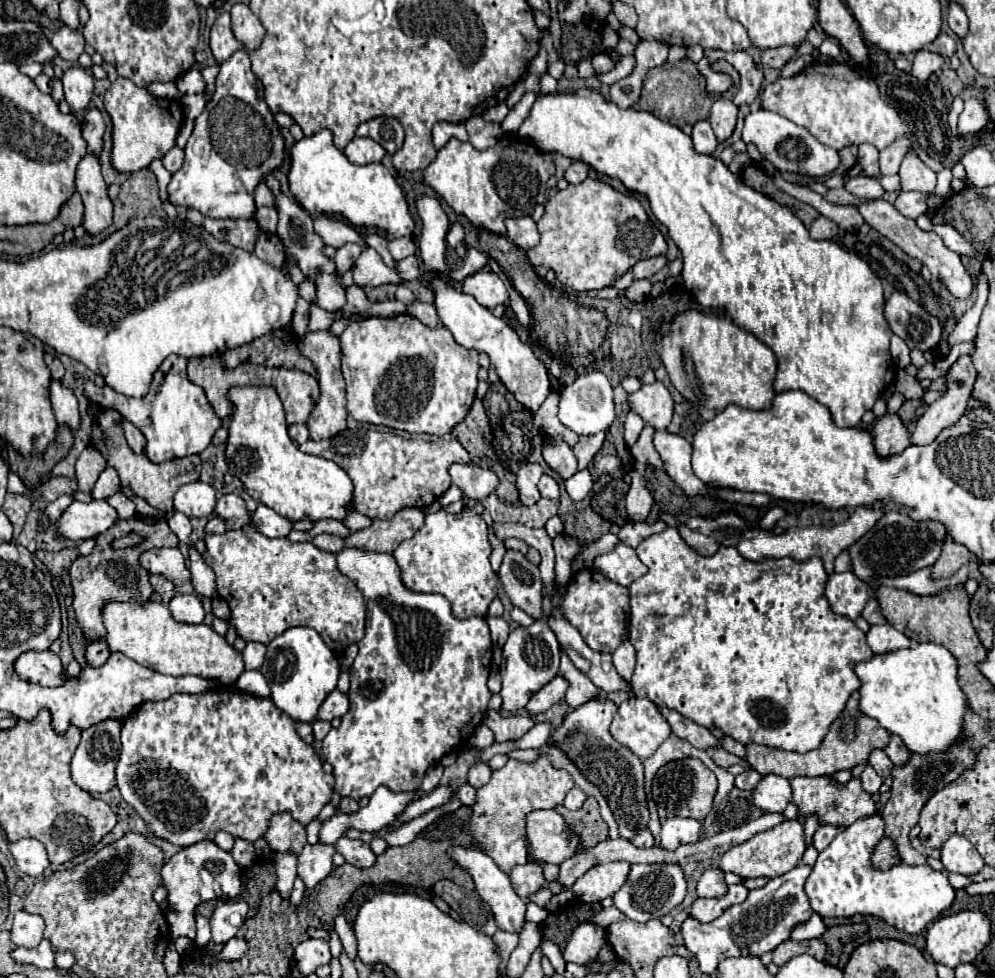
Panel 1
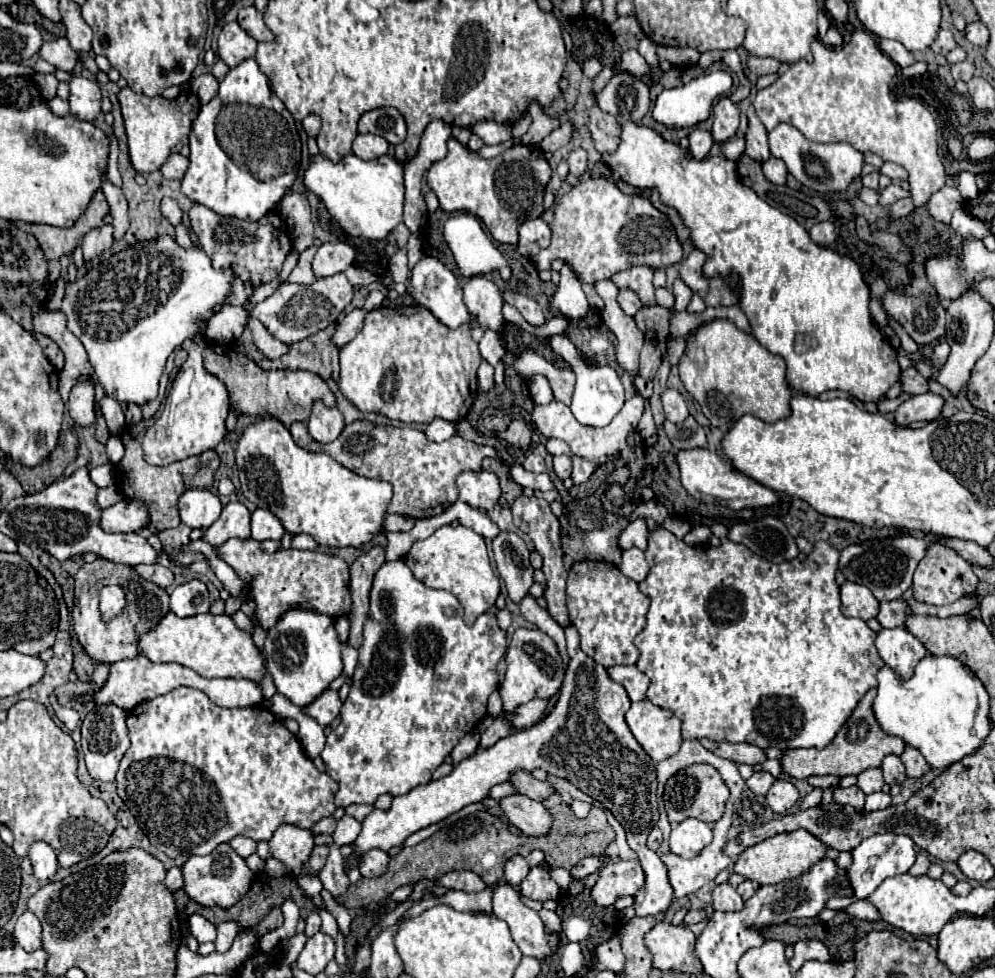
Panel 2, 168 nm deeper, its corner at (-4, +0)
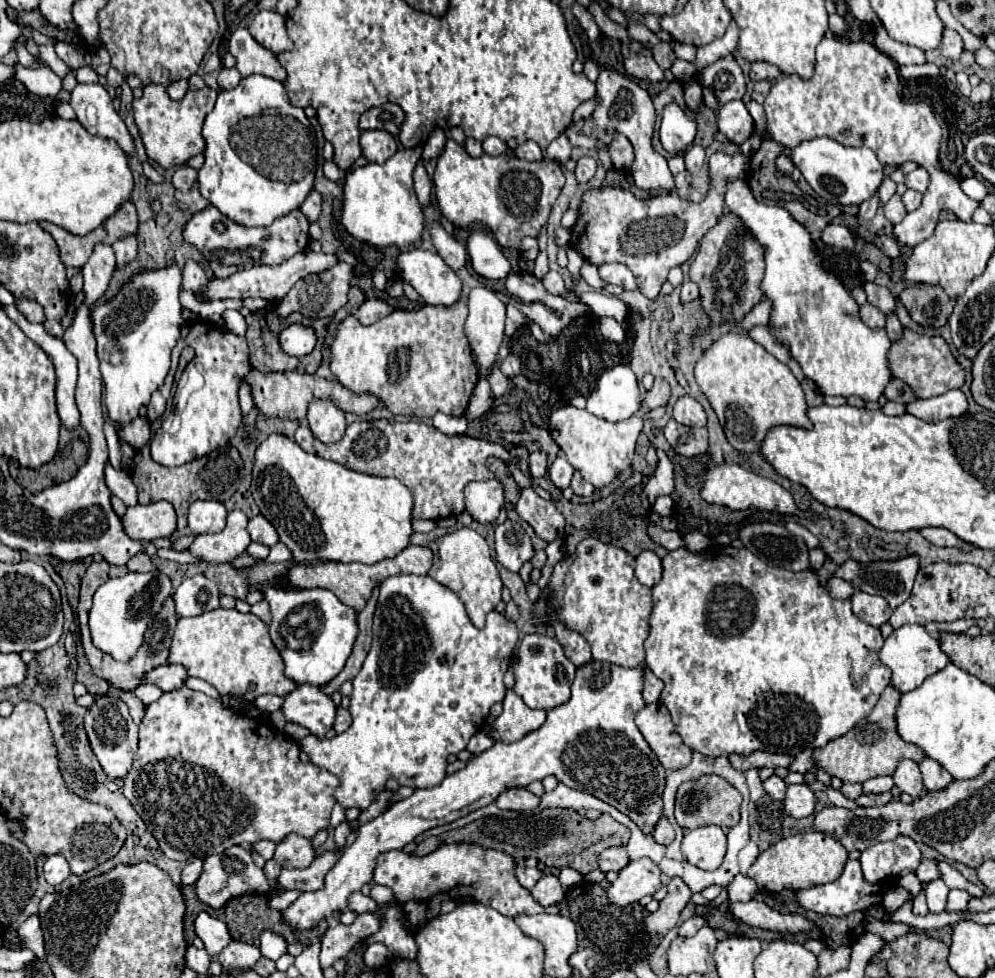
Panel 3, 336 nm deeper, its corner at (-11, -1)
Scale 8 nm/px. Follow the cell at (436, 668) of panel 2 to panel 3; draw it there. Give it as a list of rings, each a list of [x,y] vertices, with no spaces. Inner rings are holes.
[[[393,575],[381,583],[379,591],[373,617],[373,645],[363,669],[353,679],[349,705],[353,715],[351,727],[333,739],[307,735],[297,741],[301,751],[309,755],[311,763],[337,775],[339,787],[335,789],[335,797],[341,805],[359,809],[371,803],[371,791],[385,789],[387,777],[395,777],[399,785],[411,785],[417,789],[433,787],[443,781],[447,757],[463,751],[469,739],[481,731],[489,707],[505,699],[503,675],[509,669],[511,653],[517,643],[517,627],[513,621],[491,611],[485,629],[477,629],[467,617],[463,601],[429,575]],[[357,791],[365,793],[363,797],[367,799],[363,801]]]

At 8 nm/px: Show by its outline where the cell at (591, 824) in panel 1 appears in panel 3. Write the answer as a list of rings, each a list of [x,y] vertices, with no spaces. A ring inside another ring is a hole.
[[[543,809],[537,815],[527,815],[527,817],[517,817],[517,819],[499,819],[499,817],[485,817],[479,821],[473,821],[461,829],[447,831],[439,837],[427,837],[423,839],[415,855],[429,855],[443,843],[477,843],[481,847],[491,847],[503,853],[509,853],[515,857],[519,863],[521,859],[535,857],[547,867],[573,867],[579,873],[587,875],[589,871],[597,869],[597,859],[599,853],[609,849],[609,847],[619,847],[629,841],[629,829],[621,823],[617,823],[611,815],[603,813],[599,819],[589,821],[587,817],[579,815],[573,809]],[[539,817],[539,819],[537,819]]]

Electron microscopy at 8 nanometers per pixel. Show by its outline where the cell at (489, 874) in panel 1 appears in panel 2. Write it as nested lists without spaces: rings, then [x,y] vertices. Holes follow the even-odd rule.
[[[504,880],[494,886],[492,914],[508,924],[510,934],[524,956],[544,958],[558,948],[558,934],[546,936],[538,912],[530,910],[520,900],[520,892]]]

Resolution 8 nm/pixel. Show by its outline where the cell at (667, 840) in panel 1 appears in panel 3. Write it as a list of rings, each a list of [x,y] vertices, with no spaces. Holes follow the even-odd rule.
[[[705,825],[699,829],[687,831],[681,843],[681,851],[685,859],[691,865],[707,871],[713,871],[721,865],[725,857],[725,847],[727,847],[725,833],[717,825]]]

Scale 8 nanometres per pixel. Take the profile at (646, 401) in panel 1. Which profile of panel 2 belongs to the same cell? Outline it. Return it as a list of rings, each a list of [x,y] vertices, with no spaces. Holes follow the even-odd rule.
[[[666,388],[662,392],[662,406],[664,406],[666,420],[670,420],[674,424],[682,424],[686,420],[686,416],[688,416],[684,396],[674,388]]]

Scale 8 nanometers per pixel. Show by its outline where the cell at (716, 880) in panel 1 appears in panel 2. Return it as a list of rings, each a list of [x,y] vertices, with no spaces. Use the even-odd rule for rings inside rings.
[[[728,882],[714,886],[712,892],[712,906],[714,910],[724,910],[724,912],[736,912],[740,910],[744,900],[738,896],[736,888],[732,888]]]

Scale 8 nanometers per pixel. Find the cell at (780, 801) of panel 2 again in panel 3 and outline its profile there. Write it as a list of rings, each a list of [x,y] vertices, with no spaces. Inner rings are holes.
[[[789,785],[783,805],[785,805],[785,811],[791,817],[803,819],[803,817],[809,817],[815,811],[817,797],[807,785]]]

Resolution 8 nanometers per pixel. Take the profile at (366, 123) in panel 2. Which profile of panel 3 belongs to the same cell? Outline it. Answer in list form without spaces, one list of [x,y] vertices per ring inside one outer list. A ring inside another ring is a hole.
[[[385,103],[385,105],[365,111],[359,119],[359,127],[363,131],[365,129],[383,129],[383,131],[389,131],[391,135],[397,135],[403,119],[405,119],[405,113],[399,105]]]

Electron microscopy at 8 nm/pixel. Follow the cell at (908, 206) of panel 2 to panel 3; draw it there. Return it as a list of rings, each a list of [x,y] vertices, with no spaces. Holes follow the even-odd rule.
[[[897,193],[883,205],[883,211],[885,211],[885,217],[891,223],[899,223],[907,215],[907,209],[905,209],[905,205],[901,201],[901,195],[897,195]]]

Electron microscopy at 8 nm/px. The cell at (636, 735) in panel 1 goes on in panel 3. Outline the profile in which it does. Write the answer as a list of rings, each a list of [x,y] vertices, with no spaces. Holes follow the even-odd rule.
[[[661,701],[645,705],[637,713],[635,723],[665,769],[673,771],[689,765],[693,751],[681,741],[669,711]]]

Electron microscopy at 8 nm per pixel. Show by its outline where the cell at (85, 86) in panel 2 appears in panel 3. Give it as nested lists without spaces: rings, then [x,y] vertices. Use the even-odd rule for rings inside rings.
[[[77,83],[71,91],[69,105],[77,113],[77,121],[91,133],[99,137],[113,139],[127,155],[135,155],[135,143],[125,127],[123,119],[117,115],[113,107],[113,99],[107,89],[99,83],[83,85]]]

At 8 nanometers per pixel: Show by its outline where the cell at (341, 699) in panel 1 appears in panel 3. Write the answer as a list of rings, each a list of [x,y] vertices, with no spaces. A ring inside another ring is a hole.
[[[299,685],[285,697],[283,703],[285,721],[307,727],[313,735],[325,737],[335,721],[335,703],[313,685]]]

